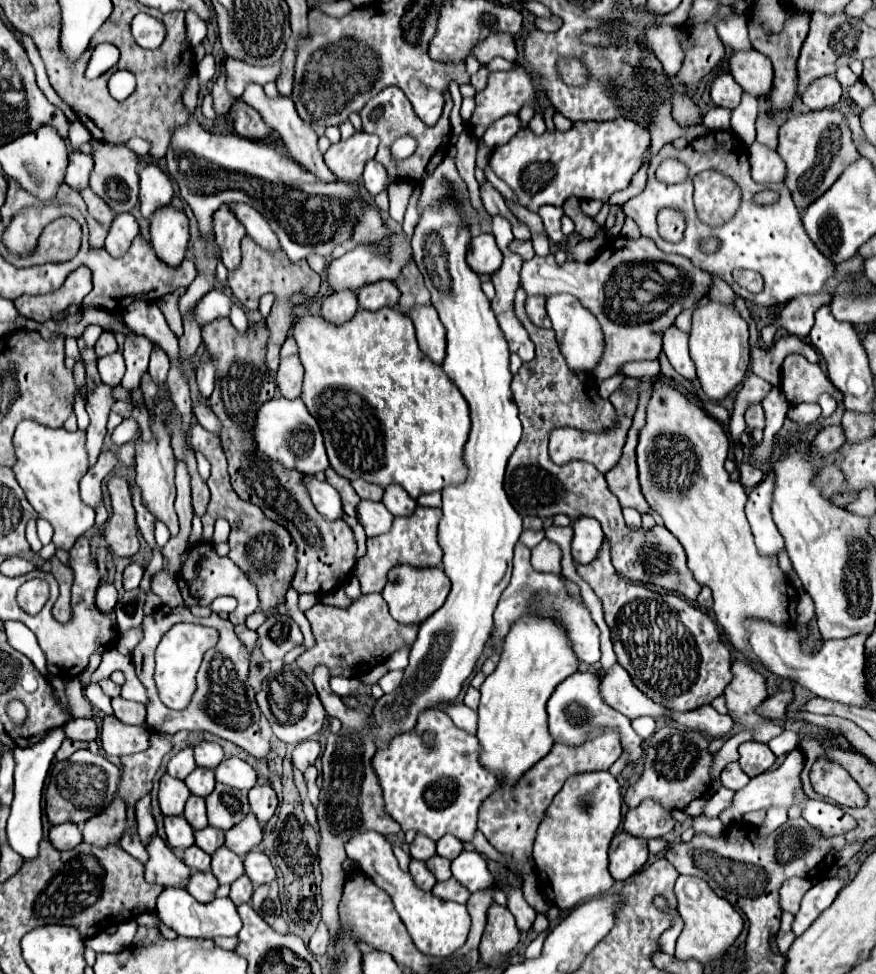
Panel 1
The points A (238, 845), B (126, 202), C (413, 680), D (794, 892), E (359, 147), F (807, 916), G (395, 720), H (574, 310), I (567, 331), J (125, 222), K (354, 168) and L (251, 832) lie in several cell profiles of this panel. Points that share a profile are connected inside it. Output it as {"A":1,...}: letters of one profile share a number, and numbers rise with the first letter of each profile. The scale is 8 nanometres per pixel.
{"A":1,"B":2,"C":3,"D":4,"E":5,"F":6,"G":3,"H":7,"I":7,"J":8,"K":5,"L":1}

